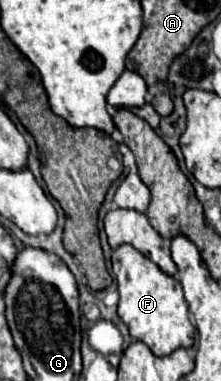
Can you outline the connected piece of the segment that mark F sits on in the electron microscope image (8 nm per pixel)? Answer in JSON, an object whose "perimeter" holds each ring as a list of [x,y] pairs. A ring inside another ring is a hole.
{"perimeter":[[[119,245],[113,251],[111,261],[121,295],[119,317],[129,327],[131,337],[147,343],[155,355],[169,355],[179,347],[191,347],[195,329],[189,321],[189,307],[179,281],[163,273],[149,257],[145,257],[133,245]]]}

